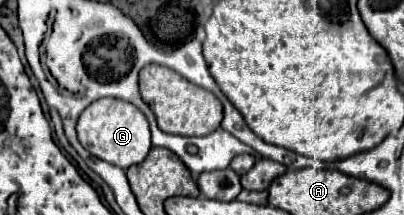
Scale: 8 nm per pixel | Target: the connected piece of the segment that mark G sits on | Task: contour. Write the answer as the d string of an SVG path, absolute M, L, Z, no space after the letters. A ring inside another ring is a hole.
M100 98L92 102L78 118L78 140L80 144L96 158L106 160L114 166L128 168L130 164L138 164L146 158L150 144L150 128L146 116L130 102L118 98Z

